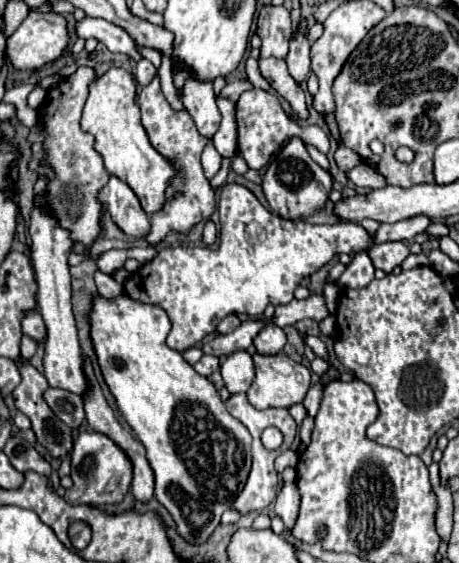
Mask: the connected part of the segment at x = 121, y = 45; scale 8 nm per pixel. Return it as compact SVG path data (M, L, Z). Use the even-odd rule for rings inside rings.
M82 19L76 23L76 33L78 37L82 39L90 39L90 37L96 37L100 43L104 43L110 51L118 51L118 53L124 53L132 59L140 59L140 53L134 45L134 39L118 25L110 23L110 21L104 21L104 19Z

